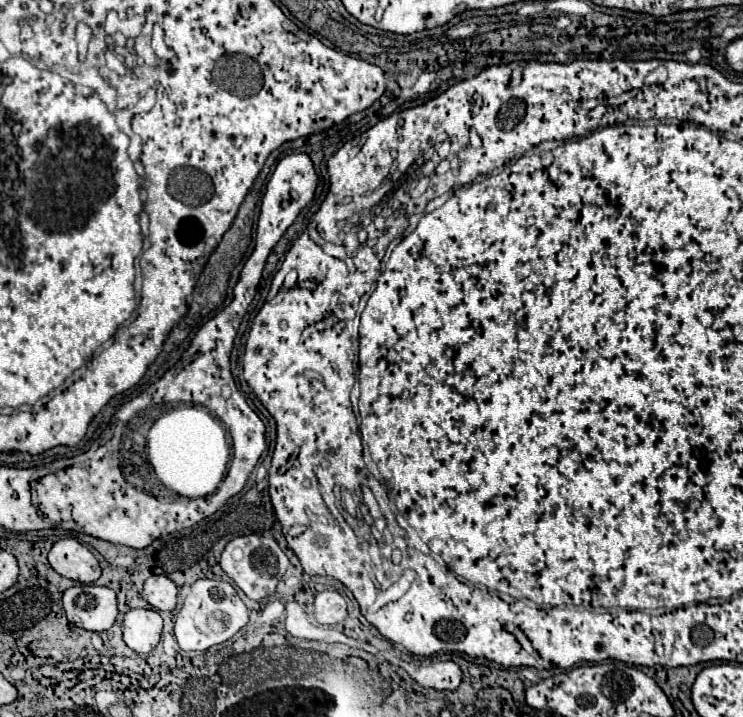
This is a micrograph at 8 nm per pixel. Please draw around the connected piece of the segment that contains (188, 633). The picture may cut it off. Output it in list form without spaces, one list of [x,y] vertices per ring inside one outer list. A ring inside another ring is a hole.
[[[198,579],[192,583],[182,609],[176,615],[174,635],[184,651],[208,651],[214,645],[226,643],[248,623],[248,611],[236,589],[226,581]]]

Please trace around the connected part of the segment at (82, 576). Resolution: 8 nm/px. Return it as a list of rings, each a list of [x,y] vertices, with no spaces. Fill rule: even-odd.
[[[60,539],[48,553],[48,563],[56,573],[80,583],[94,583],[100,577],[98,559],[76,539]]]

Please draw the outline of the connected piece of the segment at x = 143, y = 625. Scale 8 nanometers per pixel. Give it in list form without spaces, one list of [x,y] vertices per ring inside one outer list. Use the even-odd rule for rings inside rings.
[[[130,609],[123,619],[123,641],[136,653],[150,653],[162,633],[162,617],[154,609]]]

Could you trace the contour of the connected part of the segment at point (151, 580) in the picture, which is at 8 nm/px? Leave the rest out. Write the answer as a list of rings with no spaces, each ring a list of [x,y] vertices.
[[[152,575],[144,583],[144,599],[158,611],[176,607],[176,585],[166,575]]]

